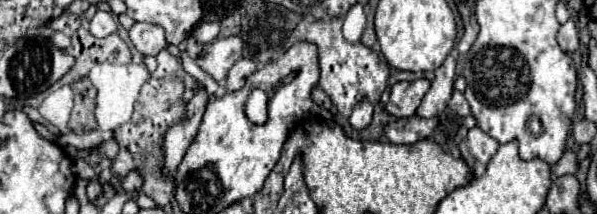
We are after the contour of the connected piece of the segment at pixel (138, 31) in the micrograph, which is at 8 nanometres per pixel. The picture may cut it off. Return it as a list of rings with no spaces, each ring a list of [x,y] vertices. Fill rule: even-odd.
[[[135,23],[129,29],[131,43],[141,55],[159,55],[161,49],[165,49],[165,31],[153,23]]]

